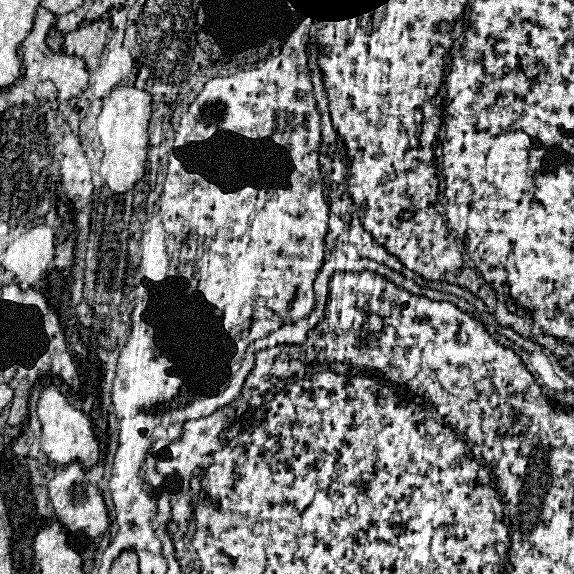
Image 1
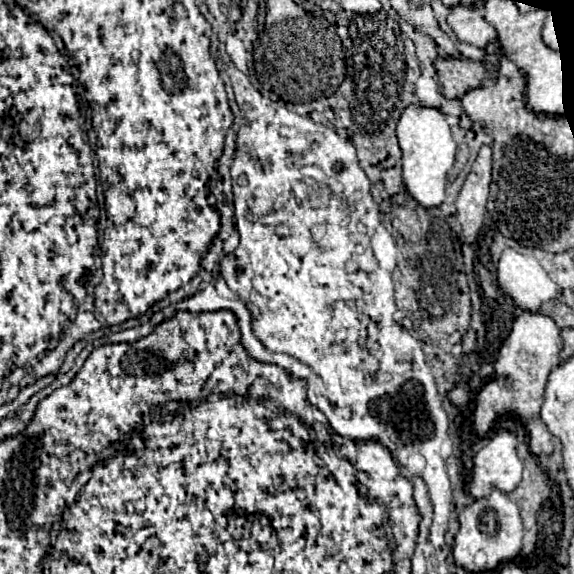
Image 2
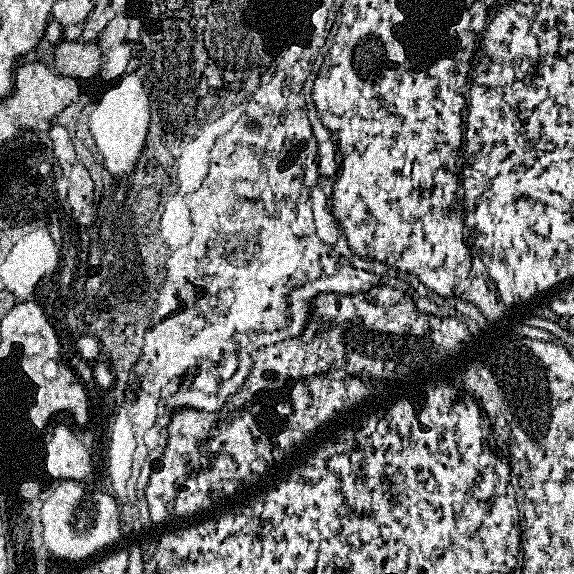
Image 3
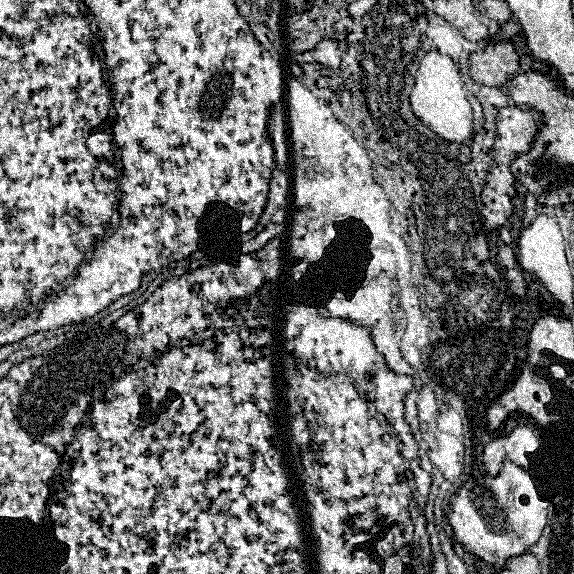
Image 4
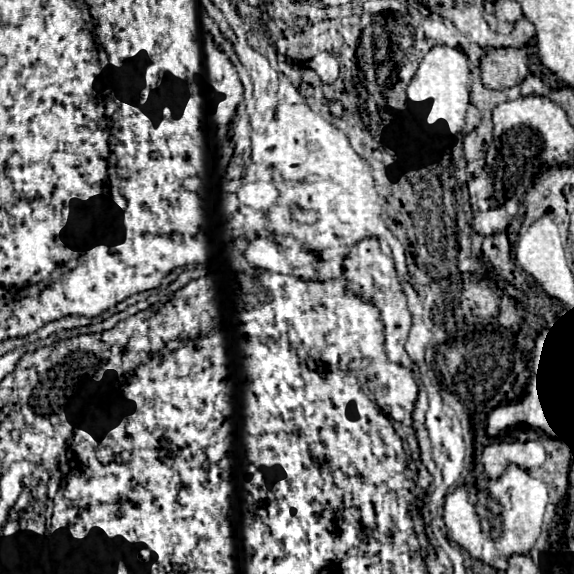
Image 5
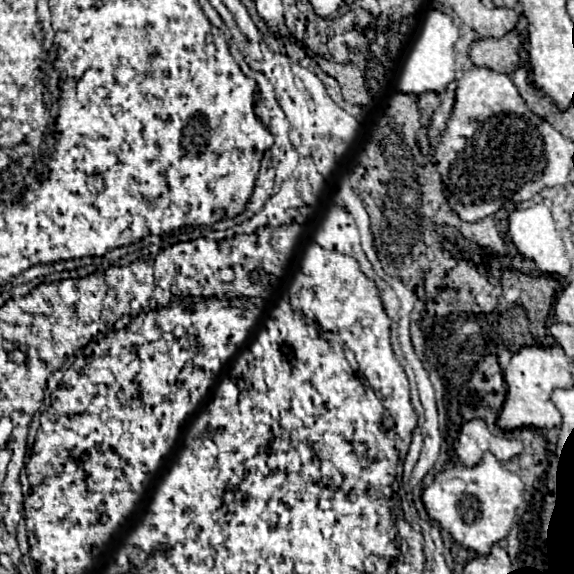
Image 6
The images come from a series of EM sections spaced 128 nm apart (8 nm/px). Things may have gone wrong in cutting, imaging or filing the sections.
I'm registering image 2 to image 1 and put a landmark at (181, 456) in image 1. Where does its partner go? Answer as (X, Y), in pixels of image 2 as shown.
(380, 489)

